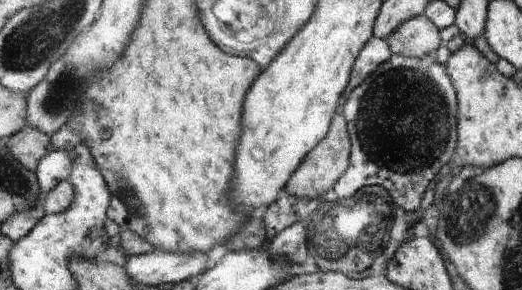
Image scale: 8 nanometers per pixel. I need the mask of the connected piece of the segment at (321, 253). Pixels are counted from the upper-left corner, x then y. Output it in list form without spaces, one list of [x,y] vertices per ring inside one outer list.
[[[364,186],[352,198],[322,201],[319,208],[310,213],[310,219],[306,227],[307,248],[319,269],[343,274],[360,273],[371,267],[378,255],[382,255],[390,229],[394,227],[394,219],[398,219],[398,206],[383,187]]]

